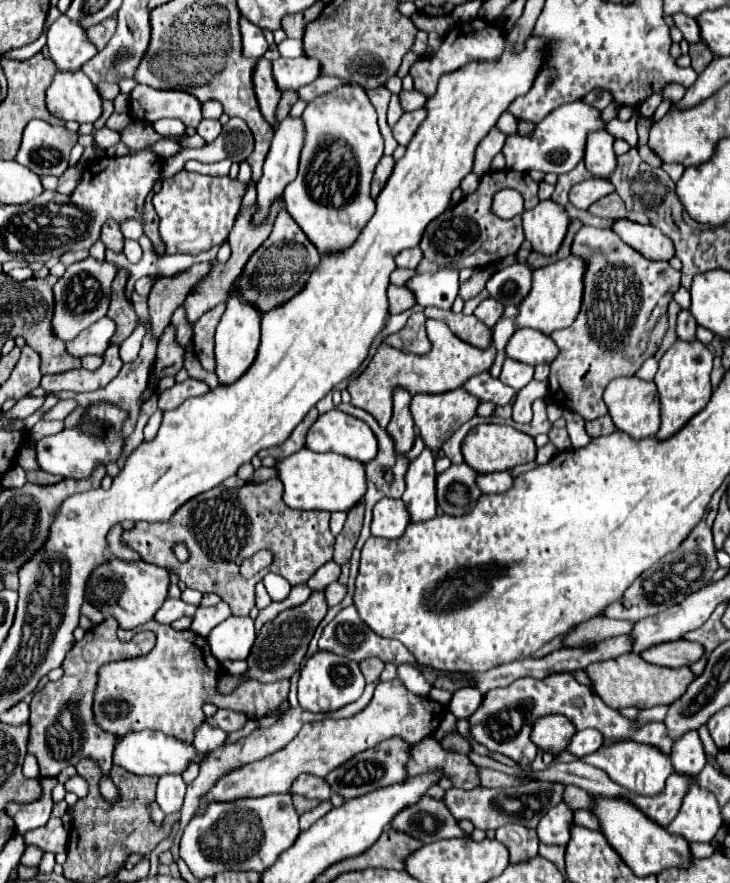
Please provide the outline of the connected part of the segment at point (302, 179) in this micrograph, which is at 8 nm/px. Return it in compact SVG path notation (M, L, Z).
M345 85L339 89L333 89L331 93L319 95L315 101L311 101L303 113L305 121L305 147L301 151L301 163L299 163L299 175L295 181L291 181L283 193L285 209L295 219L295 223L303 229L303 233L309 237L309 241L317 247L321 255L343 251L355 243L359 237L359 231L367 225L367 221L375 213L375 201L369 195L369 185L373 179L373 171L383 157L383 137L377 127L377 113L371 105L367 93L359 85Z

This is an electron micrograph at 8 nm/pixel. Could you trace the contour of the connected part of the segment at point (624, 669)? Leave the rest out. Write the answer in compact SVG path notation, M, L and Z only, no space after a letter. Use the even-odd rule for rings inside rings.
M621 655L609 661L601 661L595 663L593 667L587 667L587 675L593 683L593 691L613 709L621 709L621 707L639 707L639 709L647 709L647 707L655 707L655 705L669 705L675 699L679 699L689 683L695 679L693 671L689 667L679 667L679 669L671 669L671 667L659 667L659 665L651 665L647 661L643 661L639 655Z

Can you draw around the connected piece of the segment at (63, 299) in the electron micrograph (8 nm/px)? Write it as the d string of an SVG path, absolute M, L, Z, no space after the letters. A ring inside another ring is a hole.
M87 257L87 259L77 261L67 267L65 275L53 287L53 291L55 291L53 331L55 331L55 335L59 335L59 339L71 341L83 329L87 329L91 323L95 323L107 315L109 297L111 297L111 281L115 279L115 275L117 275L117 265L113 265L109 261L97 261L93 257Z

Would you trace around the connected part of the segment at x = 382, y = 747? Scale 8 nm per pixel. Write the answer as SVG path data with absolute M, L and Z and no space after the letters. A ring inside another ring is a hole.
M387 739L363 753L355 755L353 759L347 761L347 765L343 763L343 767L337 767L335 771L331 771L325 777L325 781L329 783L331 791L341 795L343 799L359 797L369 791L387 787L391 783L401 783L403 779L407 779L407 771L405 771L407 759L409 759L409 743L405 743L403 739Z

